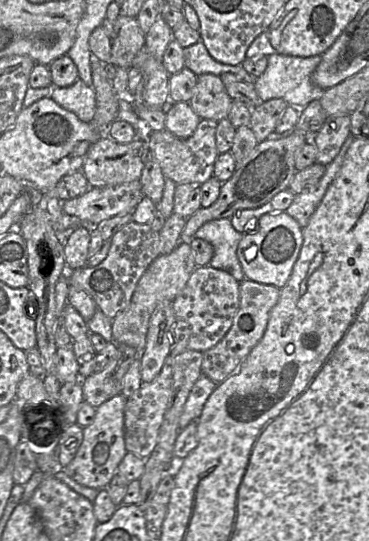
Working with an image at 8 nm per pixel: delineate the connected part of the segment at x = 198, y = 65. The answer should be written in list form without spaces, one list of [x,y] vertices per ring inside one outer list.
[[[197,43],[184,48],[184,65],[197,76],[211,73],[220,76],[223,73],[233,73],[248,83],[255,83],[257,77],[248,73],[242,65],[227,65],[216,61],[206,49],[204,43]]]

